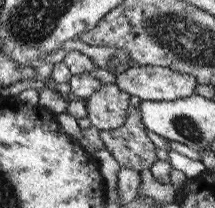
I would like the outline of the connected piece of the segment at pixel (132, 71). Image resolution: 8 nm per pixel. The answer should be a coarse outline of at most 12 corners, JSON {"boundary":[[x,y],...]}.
{"boundary":[[159,65],[129,67],[119,88],[141,100],[195,95],[197,78]]}

